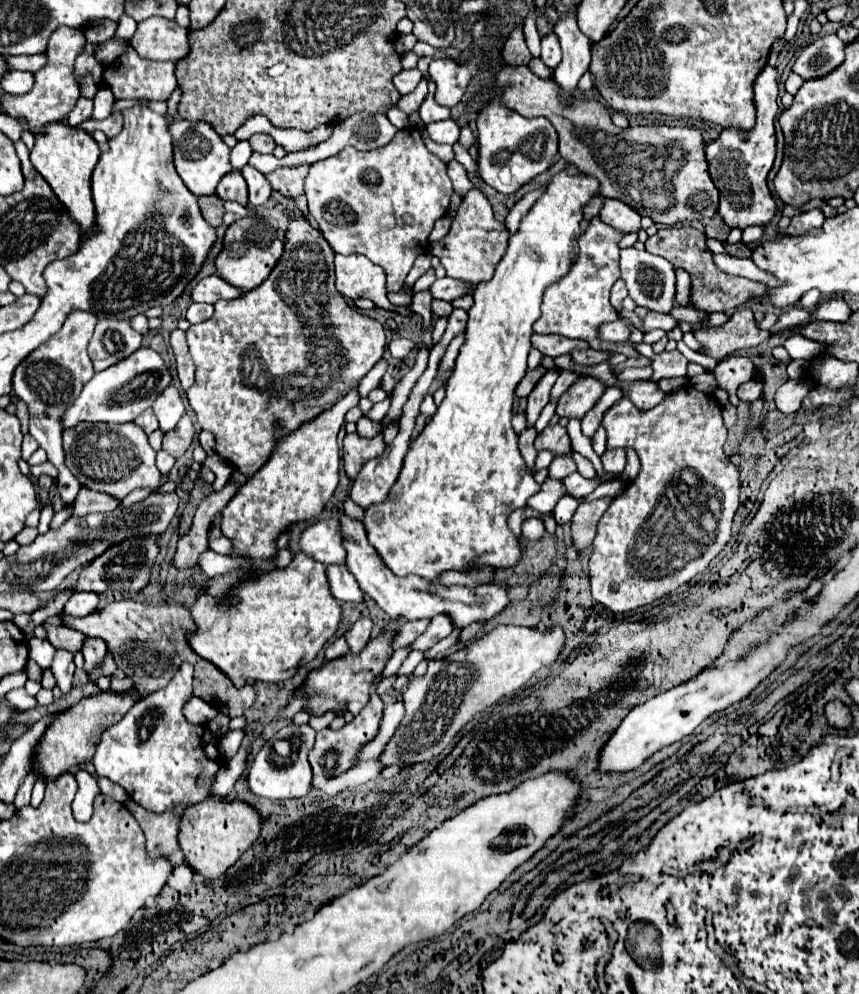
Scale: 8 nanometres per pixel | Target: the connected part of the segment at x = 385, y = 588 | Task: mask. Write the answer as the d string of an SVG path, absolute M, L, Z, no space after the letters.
M345 513L339 517L339 527L341 527L341 539L343 539L343 549L347 551L347 569L353 573L357 579L361 591L369 595L371 599L377 601L377 605L393 619L405 617L405 619L433 619L439 613L449 613L453 619L453 625L457 627L467 627L475 621L489 621L495 617L507 603L507 591L495 583L479 585L479 587L439 587L435 583L429 583L417 575L407 575L407 577L397 577L393 575L381 557L377 557L377 551L369 545L363 523L359 519L353 519Z

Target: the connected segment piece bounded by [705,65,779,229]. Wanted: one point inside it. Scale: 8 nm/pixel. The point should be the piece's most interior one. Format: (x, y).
(740, 160)

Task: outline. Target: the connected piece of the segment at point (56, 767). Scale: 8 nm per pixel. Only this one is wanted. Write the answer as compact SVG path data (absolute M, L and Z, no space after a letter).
M129 689L125 693L115 693L115 691L103 691L91 697L81 699L77 705L69 707L67 711L59 713L53 723L49 725L49 729L45 731L37 753L35 753L35 765L33 769L39 771L41 775L45 775L47 779L53 779L61 773L65 773L67 769L81 765L85 761L89 761L95 755L97 743L101 739L101 733L115 725L117 721L121 721L121 717L129 711L129 707L135 705L135 689Z

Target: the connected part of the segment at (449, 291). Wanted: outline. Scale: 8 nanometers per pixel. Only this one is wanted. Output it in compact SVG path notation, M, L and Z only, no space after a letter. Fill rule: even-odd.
M443 277L443 279L437 279L429 291L435 299L445 299L445 301L453 301L465 293L469 293L471 285L461 281L461 279L451 279L451 277Z

